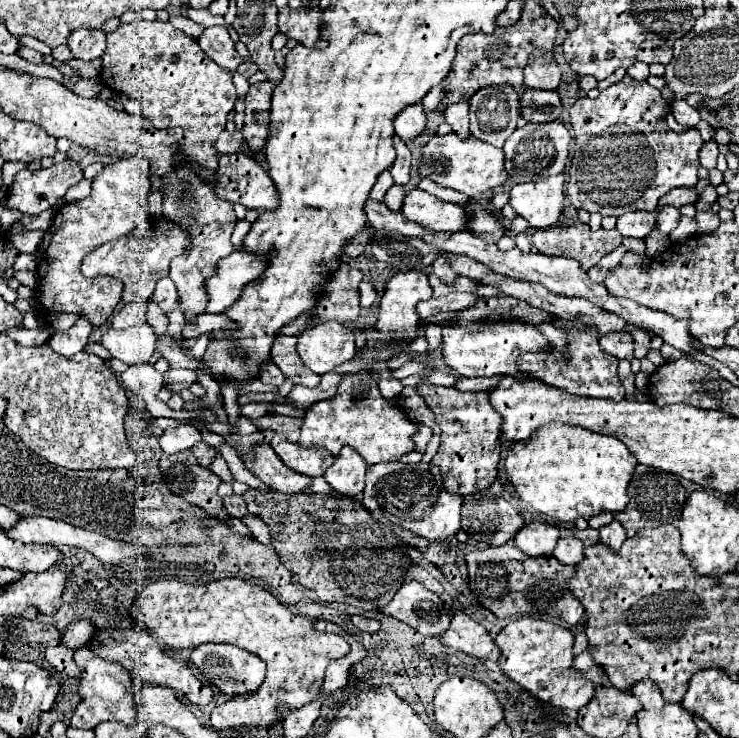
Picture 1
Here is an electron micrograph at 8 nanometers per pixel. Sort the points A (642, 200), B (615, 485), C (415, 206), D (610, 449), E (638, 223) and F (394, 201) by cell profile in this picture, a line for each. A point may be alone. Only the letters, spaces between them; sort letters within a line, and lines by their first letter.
A
B D
C
E
F

